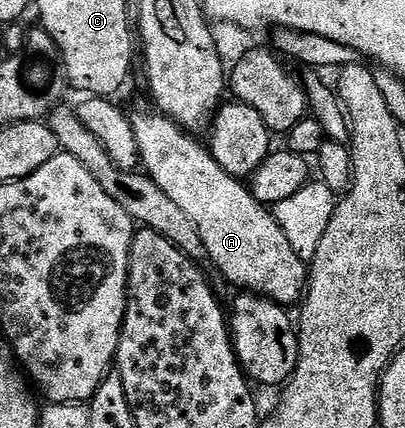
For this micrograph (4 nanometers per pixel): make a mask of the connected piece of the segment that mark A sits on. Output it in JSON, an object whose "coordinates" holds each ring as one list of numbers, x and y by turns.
{"coordinates":[[157,110,135,111,130,121,132,130,136,130,138,159,145,175,156,182,156,186,160,186,160,190,164,190,164,194,168,194,168,198,172,198,172,202,176,202,176,206,188,214,188,218,192,218,196,230,200,230,200,242,204,242,206,260,214,263,222,271,223,278,235,284,238,290,245,290,255,296,266,296,283,306,297,305,308,287,308,264,298,257,296,250,292,250,273,211,261,204,239,177,222,169,205,143,197,144,194,141,197,139,169,116,163,116]]}

